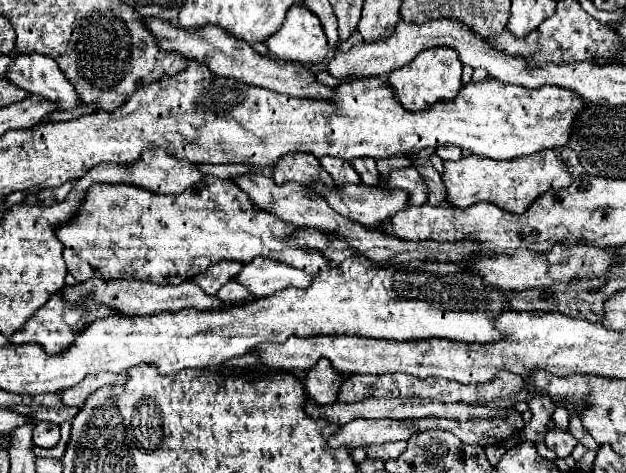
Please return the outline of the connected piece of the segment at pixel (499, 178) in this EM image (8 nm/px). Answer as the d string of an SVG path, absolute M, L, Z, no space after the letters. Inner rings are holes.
M559 148L541 150L531 156L521 156L513 160L491 160L485 156L463 156L457 162L445 162L443 184L447 188L447 198L457 208L469 208L477 202L495 204L507 212L527 210L543 192L567 188L575 178L569 172L567 162L561 158Z

